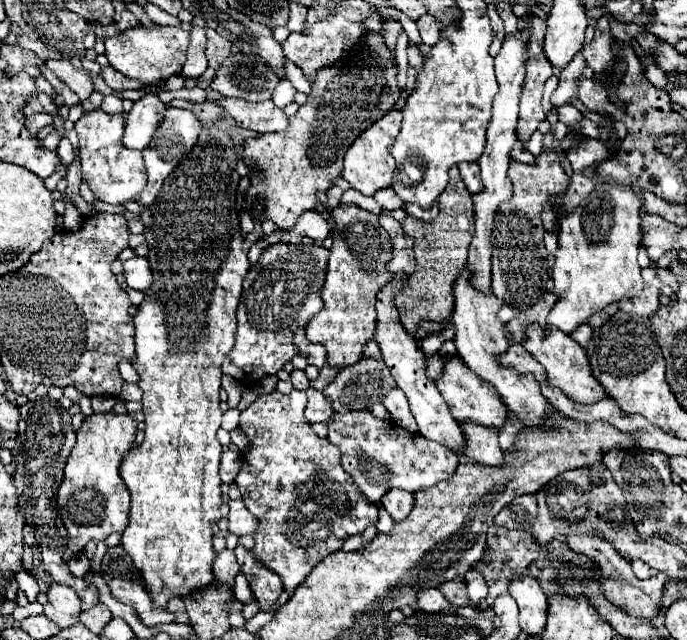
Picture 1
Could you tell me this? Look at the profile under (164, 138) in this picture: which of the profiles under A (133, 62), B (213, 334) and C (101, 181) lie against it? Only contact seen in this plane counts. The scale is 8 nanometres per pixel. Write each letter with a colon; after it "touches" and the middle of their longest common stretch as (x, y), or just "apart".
A: apart
B: touches (176, 167)
C: touches (146, 174)

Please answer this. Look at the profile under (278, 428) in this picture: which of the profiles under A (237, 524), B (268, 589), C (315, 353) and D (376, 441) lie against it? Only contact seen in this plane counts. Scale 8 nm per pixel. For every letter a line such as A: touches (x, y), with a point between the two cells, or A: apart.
A: touches (252, 514)
B: touches (268, 569)
C: apart
D: touches (348, 473)

